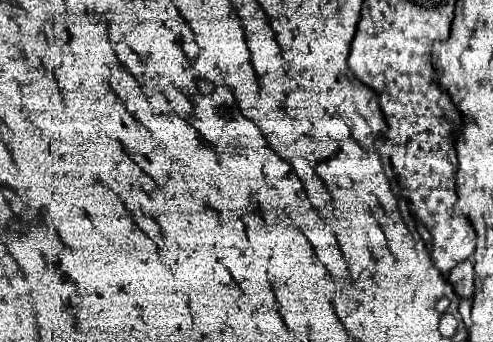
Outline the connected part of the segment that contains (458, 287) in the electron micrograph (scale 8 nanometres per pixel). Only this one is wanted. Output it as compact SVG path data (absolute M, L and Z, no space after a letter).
M470 258L462 260L452 272L450 272L450 284L454 292L460 298L468 298L474 294L474 262Z

